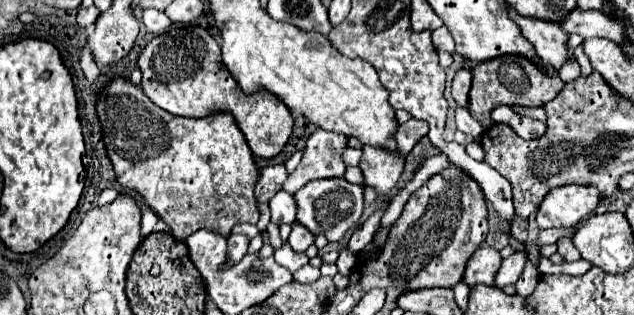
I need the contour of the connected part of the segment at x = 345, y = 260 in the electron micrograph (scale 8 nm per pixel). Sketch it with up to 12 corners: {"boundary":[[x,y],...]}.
{"boundary":[[348,247],[340,249],[336,265],[342,275],[356,267],[356,255]]}

